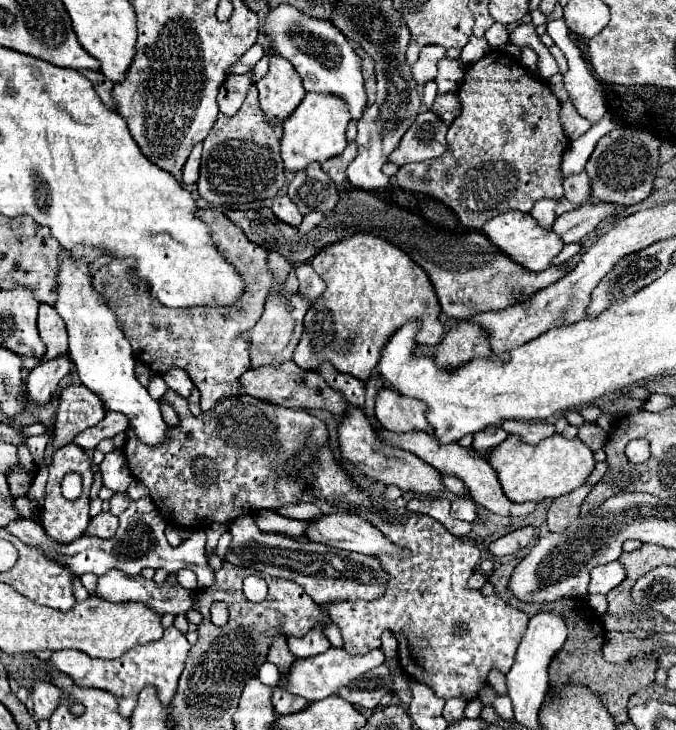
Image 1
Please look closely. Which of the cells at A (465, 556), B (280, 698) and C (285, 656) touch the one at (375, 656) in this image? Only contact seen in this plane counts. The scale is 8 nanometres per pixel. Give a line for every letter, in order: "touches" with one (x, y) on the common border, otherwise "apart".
A: touches (358, 655)
B: touches (293, 692)
C: touches (289, 668)

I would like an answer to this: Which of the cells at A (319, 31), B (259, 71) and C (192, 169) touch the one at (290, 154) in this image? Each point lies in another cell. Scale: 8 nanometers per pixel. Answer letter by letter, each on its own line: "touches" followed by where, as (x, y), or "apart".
A: touches (336, 96)
B: apart
C: apart

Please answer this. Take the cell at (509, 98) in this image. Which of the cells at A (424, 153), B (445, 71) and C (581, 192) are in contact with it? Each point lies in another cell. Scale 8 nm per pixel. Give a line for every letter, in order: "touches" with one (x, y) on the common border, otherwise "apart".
A: touches (433, 158)
B: touches (463, 79)
C: touches (562, 186)

